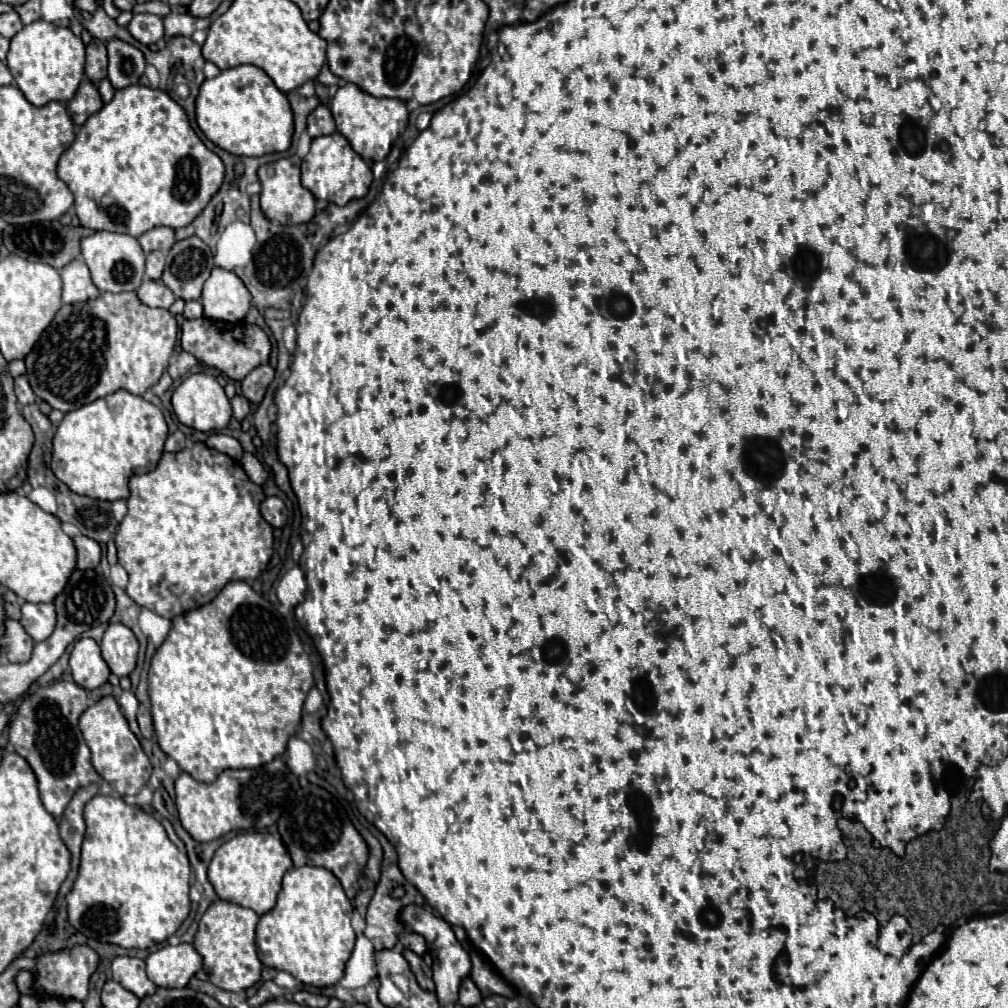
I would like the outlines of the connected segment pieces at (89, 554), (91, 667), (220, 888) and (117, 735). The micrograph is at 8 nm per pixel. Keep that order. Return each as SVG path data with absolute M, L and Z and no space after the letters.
M76 537L74 539L76 551L78 551L78 569L88 571L98 565L100 561L100 545L94 539L88 537Z
M80 639L70 653L70 669L74 681L82 689L96 689L110 677L110 669L102 663L100 647L94 639Z
M240 833L218 847L208 867L208 879L220 899L264 915L274 907L276 895L282 887L282 877L290 867L292 859L280 837L270 833Z
M112 695L102 697L98 703L90 705L78 719L78 727L92 751L92 765L98 775L108 781L120 795L138 795L140 789L148 783L152 765L144 753L140 741L130 731L126 717L120 711L118 701Z

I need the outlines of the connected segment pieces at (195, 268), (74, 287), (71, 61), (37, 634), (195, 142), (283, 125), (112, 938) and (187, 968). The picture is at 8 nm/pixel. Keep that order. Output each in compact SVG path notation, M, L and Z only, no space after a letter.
M200 237L176 241L166 255L166 269L162 283L180 299L200 299L202 285L214 267L210 247Z
M74 259L74 263L70 263L70 267L64 267L60 271L60 277L62 277L62 283L64 283L62 301L66 305L100 297L100 291L94 287L94 283L90 279L86 263Z
M38 19L18 31L18 35L10 41L10 51L6 57L18 89L32 105L46 105L50 101L68 103L84 79L84 59L82 39L68 27L54 25L44 19Z
M24 603L20 623L34 641L48 639L56 627L54 603Z
M126 87L122 91L114 93L114 99L110 103L106 103L98 113L94 113L76 133L74 143L62 153L60 161L58 161L58 177L68 185L68 189L74 195L74 209L76 215L80 219L82 227L94 229L94 231L112 231L112 233L126 233L132 237L140 237L142 233L154 229L154 227L170 227L170 229L182 229L186 225L190 225L200 213L202 209L208 205L208 201L218 193L222 179L224 179L224 163L220 161L220 157L216 153L212 153L202 141L200 137L194 133L194 129L190 127L190 121L186 117L186 111L166 93L160 89L150 89L150 87Z
M238 65L222 71L214 79L206 79L196 97L196 121L214 145L238 157L286 151L294 131L288 97L256 65Z
M96 795L84 807L86 835L82 843L82 857L78 879L66 897L68 921L80 933L102 943L114 943L126 949L154 949L178 931L182 921L190 913L190 863L166 835L160 821L144 813L136 805L128 805L122 799Z
M180 943L176 947L166 945L154 953L150 953L150 957L146 959L146 973L148 979L152 983L156 983L158 987L170 987L170 989L182 989L188 985L188 981L202 969L202 957L200 953L190 945L190 943Z

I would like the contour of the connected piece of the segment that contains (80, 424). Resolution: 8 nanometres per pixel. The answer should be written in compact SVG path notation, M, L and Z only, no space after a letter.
M116 391L64 415L54 435L52 471L70 491L100 501L128 499L128 479L154 471L168 437L162 411L128 391Z

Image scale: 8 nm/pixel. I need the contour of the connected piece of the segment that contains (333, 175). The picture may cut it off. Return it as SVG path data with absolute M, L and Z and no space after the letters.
M340 133L314 139L310 153L302 159L302 185L316 199L330 201L336 205L346 205L352 199L362 199L368 193L370 183L372 183L370 167Z

